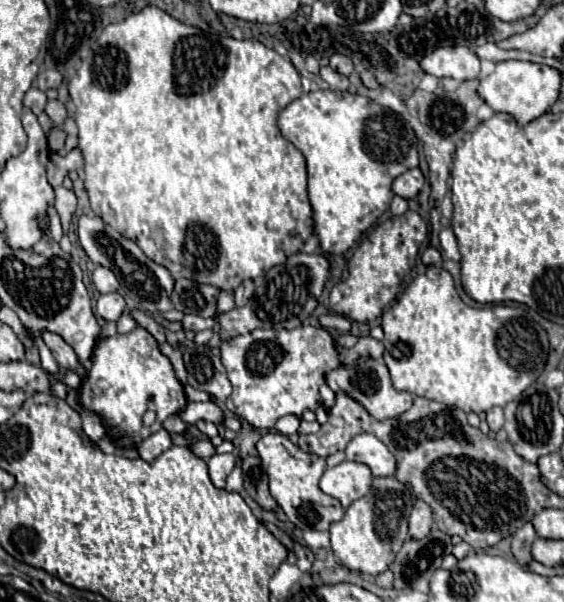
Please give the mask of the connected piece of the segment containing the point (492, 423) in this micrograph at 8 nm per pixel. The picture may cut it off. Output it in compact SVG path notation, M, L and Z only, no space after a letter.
M490 408L486 414L488 414L486 422L488 422L490 430L498 432L504 426L504 412L502 412L502 408Z

